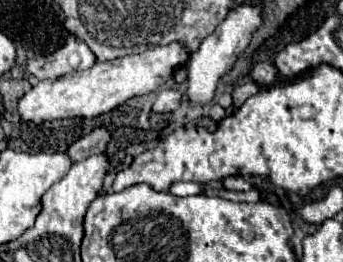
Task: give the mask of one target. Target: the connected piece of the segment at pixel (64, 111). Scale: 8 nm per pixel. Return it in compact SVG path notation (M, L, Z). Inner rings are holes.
M170 43L164 47L148 49L140 55L128 55L104 63L94 63L94 67L86 71L76 71L70 75L62 75L58 79L46 79L34 85L20 101L18 101L18 115L22 121L32 121L36 125L56 119L70 119L70 117L98 117L122 105L124 101L158 91L170 77L174 67L184 65L188 61L188 53L178 45Z

